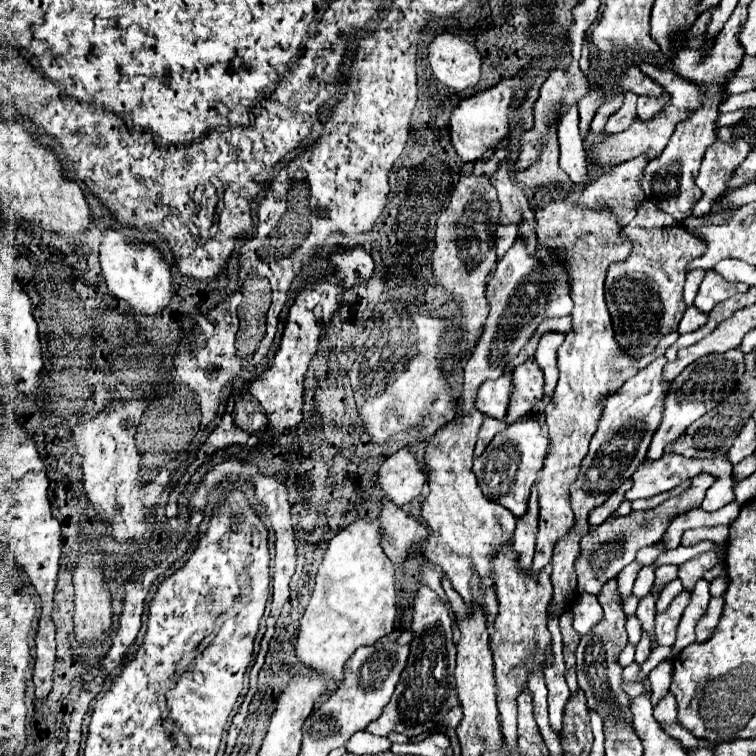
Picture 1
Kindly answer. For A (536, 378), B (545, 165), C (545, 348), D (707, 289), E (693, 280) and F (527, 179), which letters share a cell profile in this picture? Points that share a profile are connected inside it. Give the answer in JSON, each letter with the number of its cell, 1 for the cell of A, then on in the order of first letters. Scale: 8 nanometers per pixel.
{"A":1,"B":2,"C":3,"D":4,"E":5,"F":2}

